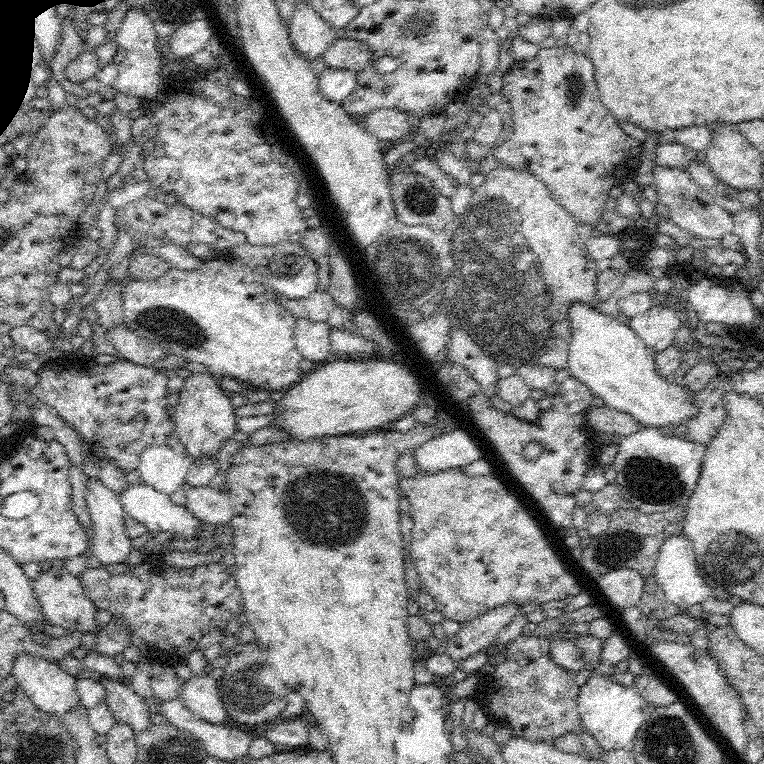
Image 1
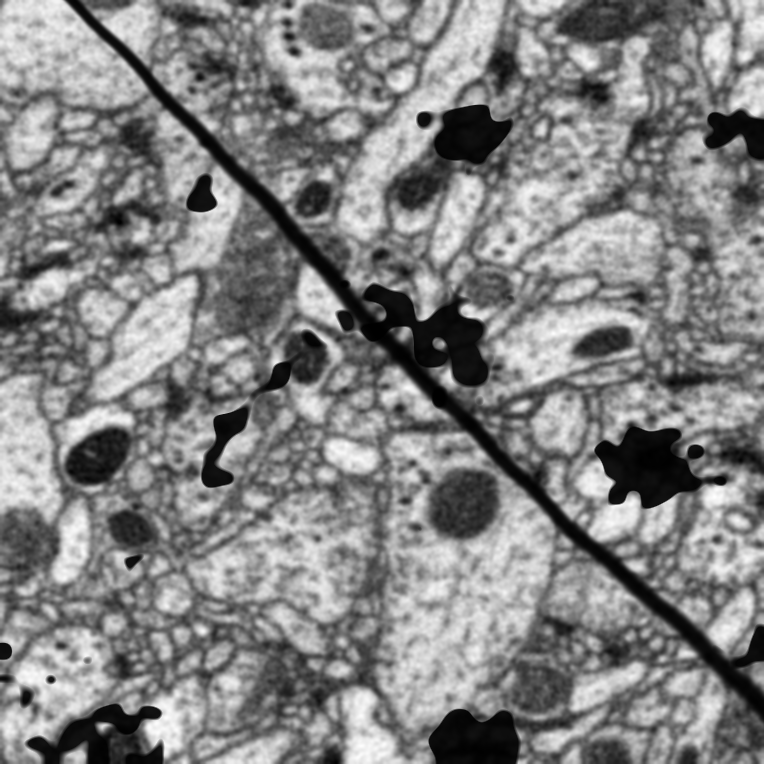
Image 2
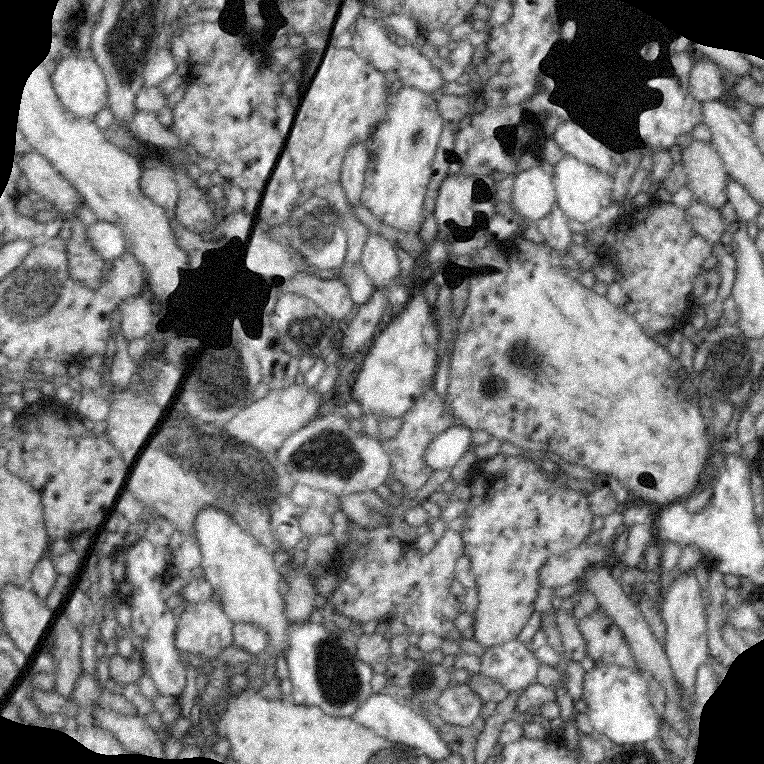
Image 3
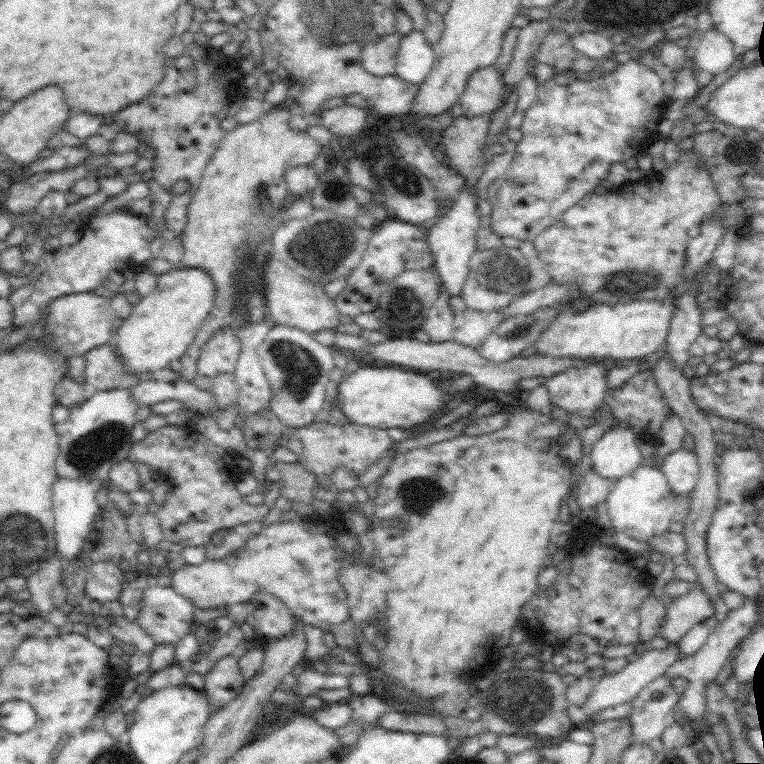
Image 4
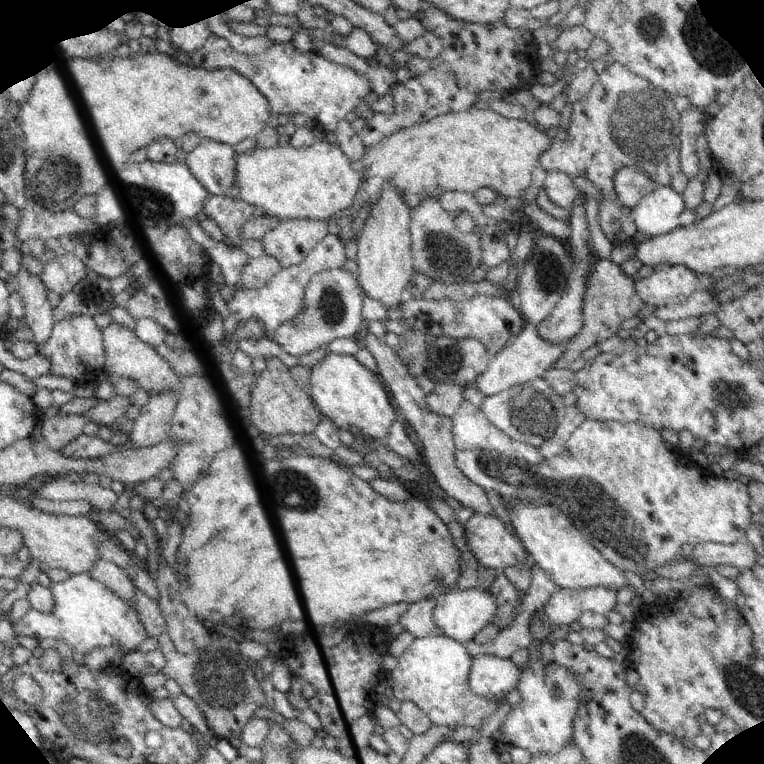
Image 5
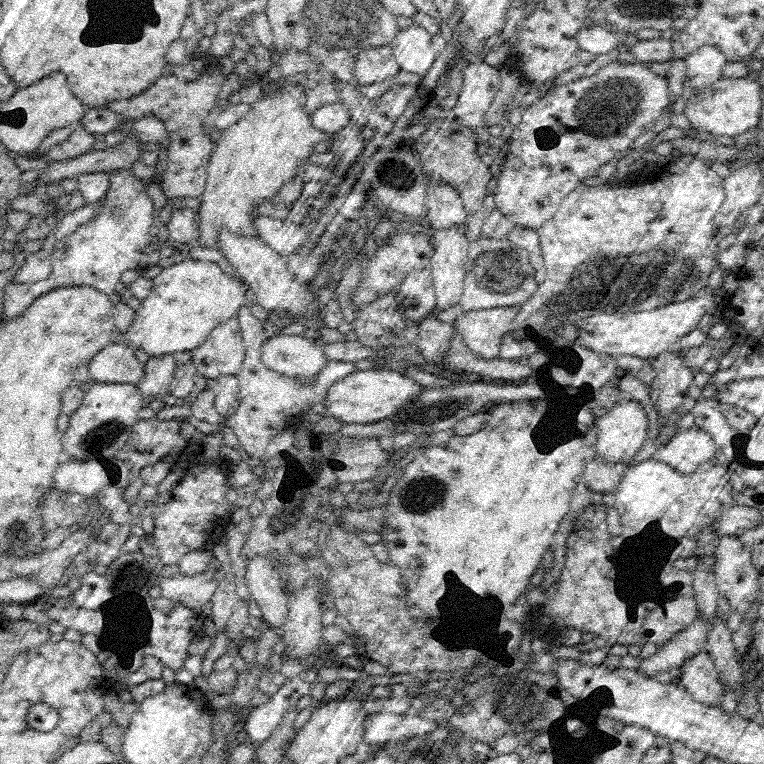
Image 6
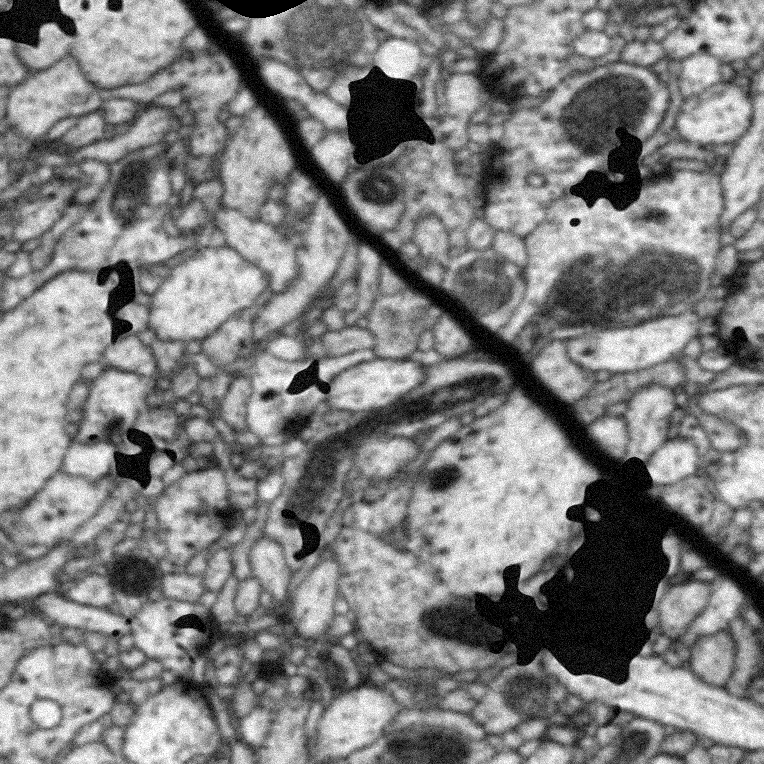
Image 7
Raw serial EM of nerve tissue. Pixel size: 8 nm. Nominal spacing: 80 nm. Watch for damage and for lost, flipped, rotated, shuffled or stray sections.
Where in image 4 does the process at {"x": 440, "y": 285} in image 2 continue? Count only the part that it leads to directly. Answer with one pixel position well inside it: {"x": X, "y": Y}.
{"x": 438, "y": 326}

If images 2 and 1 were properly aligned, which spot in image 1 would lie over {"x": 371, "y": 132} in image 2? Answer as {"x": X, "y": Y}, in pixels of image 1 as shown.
{"x": 362, "y": 134}

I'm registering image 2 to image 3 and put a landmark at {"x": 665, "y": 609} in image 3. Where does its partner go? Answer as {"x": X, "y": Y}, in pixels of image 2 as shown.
{"x": 281, "y": 725}

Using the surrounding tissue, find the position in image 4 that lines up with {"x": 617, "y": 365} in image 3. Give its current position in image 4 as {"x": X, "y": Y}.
{"x": 484, "y": 599}

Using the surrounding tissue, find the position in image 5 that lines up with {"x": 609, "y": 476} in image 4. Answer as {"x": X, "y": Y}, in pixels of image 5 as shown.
{"x": 431, "y": 625}

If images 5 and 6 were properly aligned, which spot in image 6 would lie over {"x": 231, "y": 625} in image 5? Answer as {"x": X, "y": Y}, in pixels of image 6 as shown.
{"x": 481, "y": 661}

